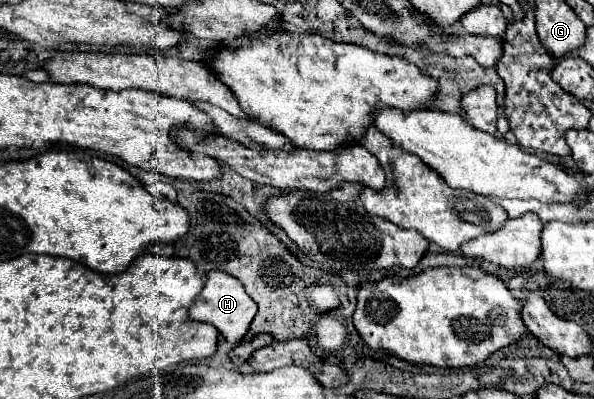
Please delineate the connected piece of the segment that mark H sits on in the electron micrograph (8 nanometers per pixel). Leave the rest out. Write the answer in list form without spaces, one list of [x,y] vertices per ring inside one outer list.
[[[212,271],[206,275],[204,289],[198,293],[194,305],[190,307],[190,317],[194,321],[204,321],[204,323],[214,325],[228,343],[238,345],[242,337],[246,335],[256,311],[258,311],[256,303],[248,297],[248,293],[244,291],[242,283],[236,277],[222,271]]]

